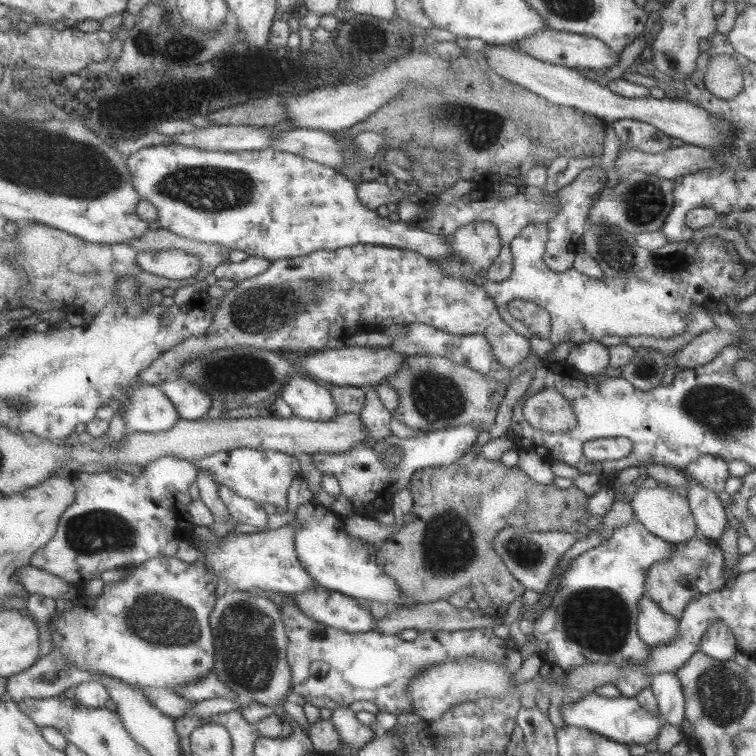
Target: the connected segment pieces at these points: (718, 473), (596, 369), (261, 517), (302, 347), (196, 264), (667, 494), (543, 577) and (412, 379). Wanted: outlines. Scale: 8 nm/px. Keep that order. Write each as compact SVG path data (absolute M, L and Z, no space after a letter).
M711 454L700 455L689 465L686 465L683 472L692 480L700 482L704 488L712 490L721 501L729 498L724 488L726 480L730 476L729 462L726 462L722 457Z
M595 340L573 344L566 362L585 376L604 375L606 367L610 365L610 350Z
M221 486L220 492L238 522L258 528L266 528L270 524L270 513L264 505L254 499L244 498L229 486Z
M356 245L338 250L318 250L318 252L310 254L310 256L284 258L280 260L276 259L272 268L264 272L264 274L258 274L258 276L248 278L248 280L238 281L238 286L234 290L227 292L222 298L222 308L216 312L214 324L212 324L212 328L210 328L210 334L204 334L204 336L192 336L192 338L188 338L186 342L182 342L182 344L176 346L176 348L169 350L169 352L163 354L156 362L154 362L152 367L148 371L145 371L140 378L137 379L137 382L161 385L172 374L179 374L179 371L183 368L183 366L185 366L186 362L192 361L192 359L194 359L194 357L198 357L198 355L206 354L210 351L216 351L216 349L250 346L258 347L264 350L276 351L290 349L300 351L302 354L308 354L330 348L328 344L330 344L330 340L332 340L332 338L345 340L348 337L354 336L354 334L360 334L362 332L370 333L377 330L383 330L390 325L412 322L430 324L430 326L434 326L434 328L444 330L446 333L450 334L484 334L484 336L486 336L486 340L490 343L490 345L492 345L492 348L494 348L495 355L498 357L498 362L500 362L500 365L503 368L510 369L516 366L516 364L520 364L522 360L526 359L526 357L530 355L530 351L532 351L530 348L530 340L524 337L523 334L518 334L515 330L512 330L512 328L510 328L510 326L508 326L508 324L502 320L502 316L500 316L500 312L498 312L498 308L496 308L494 300L490 298L490 294L488 294L485 286L478 286L478 284L468 282L468 280L464 280L464 278L452 278L452 276L446 276L446 274L444 274L444 270L440 268L438 262L434 261L433 259L429 259L426 257L426 255L418 254L418 251L415 250L394 248L394 246Z
M150 250L141 252L138 262L146 271L172 280L192 279L200 272L202 262L186 250Z
M661 484L654 488L640 488L636 491L630 504L635 516L646 529L665 541L680 544L695 537L696 522L688 499L682 491L673 490L671 492L667 486Z
M517 526L506 527L494 537L493 547L503 564L508 567L516 580L527 590L544 593L549 587L554 567L559 564L563 554L577 541L573 534L564 531L538 532Z
M418 353L406 356L403 368L388 379L398 392L400 406L393 418L414 430L435 431L458 425L476 425L480 432L491 430L496 422L500 402L504 400L506 385L484 374L450 361L442 355Z

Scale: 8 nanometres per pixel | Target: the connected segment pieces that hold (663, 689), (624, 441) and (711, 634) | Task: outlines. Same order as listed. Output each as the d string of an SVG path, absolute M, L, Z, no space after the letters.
M672 672L654 674L650 687L657 699L663 720L672 726L681 727L682 721L685 720L685 697L678 676Z
M606 437L586 441L583 453L588 463L611 460L618 461L627 457L633 449L632 441L626 437Z
M718 620L714 623L704 634L700 651L716 660L730 660L737 652L735 637L727 630L724 622Z

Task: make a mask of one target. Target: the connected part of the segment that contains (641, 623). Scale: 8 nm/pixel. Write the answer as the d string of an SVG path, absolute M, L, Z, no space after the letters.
M642 594L638 604L637 632L648 646L661 646L675 640L679 632L680 620L663 612L656 602Z

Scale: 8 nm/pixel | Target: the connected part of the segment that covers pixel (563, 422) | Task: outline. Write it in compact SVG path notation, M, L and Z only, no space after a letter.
M554 387L544 388L527 398L523 414L530 426L544 432L564 432L576 424L572 406Z

